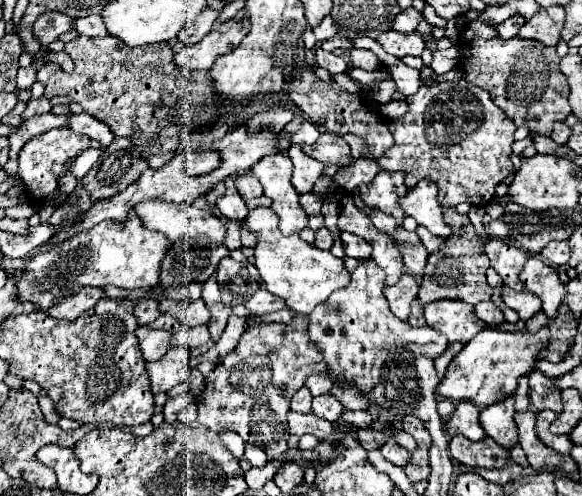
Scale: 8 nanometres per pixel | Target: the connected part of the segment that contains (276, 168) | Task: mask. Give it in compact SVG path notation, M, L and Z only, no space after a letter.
M284 153L260 159L252 173L264 187L264 195L272 199L272 209L280 217L280 231L284 235L300 233L308 227L308 215L298 203L298 193L290 183L292 161Z

